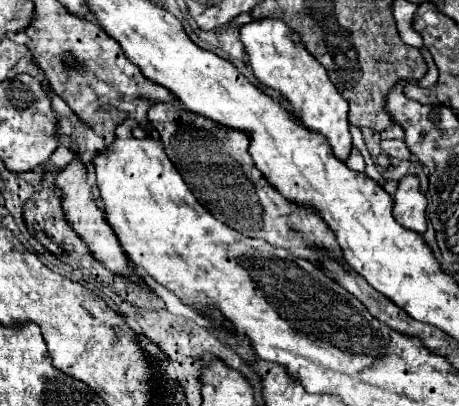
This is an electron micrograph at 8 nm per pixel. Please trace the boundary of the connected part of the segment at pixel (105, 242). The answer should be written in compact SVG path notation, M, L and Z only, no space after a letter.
M76 158L72 160L56 178L54 178L56 188L60 188L60 198L66 210L66 220L72 224L72 228L76 228L76 232L84 238L84 242L88 244L90 252L94 254L96 260L100 260L108 270L130 276L134 282L140 282L140 278L130 270L128 266L128 258L122 250L122 246L118 244L118 238L114 234L114 230L108 226L108 222L104 220L104 214L98 210L98 206L94 204L94 196L92 196L92 186L88 184L88 176L86 176L86 166Z

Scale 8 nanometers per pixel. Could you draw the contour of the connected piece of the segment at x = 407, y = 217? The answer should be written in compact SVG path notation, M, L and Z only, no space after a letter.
M404 176L398 182L398 192L394 196L394 218L418 234L426 230L426 196L420 192L418 178Z

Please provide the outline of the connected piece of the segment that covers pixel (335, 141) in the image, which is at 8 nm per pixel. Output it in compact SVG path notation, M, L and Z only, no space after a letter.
M262 18L240 26L240 40L244 44L248 64L260 84L282 92L282 96L292 102L302 124L326 136L334 154L340 160L346 160L352 148L348 132L348 102L340 96L324 66L306 50L300 36L296 36L296 32L292 32L292 28L282 20Z

